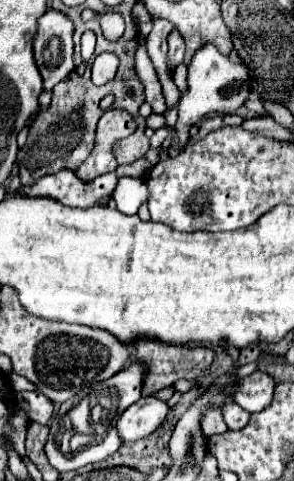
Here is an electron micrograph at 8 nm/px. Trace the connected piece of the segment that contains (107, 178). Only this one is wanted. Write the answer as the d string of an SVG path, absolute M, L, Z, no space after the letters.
M60 170L58 174L38 178L32 186L20 186L16 194L22 196L48 196L72 208L90 208L100 202L100 198L114 192L118 184L116 172L98 176L94 182L82 182L72 170Z

